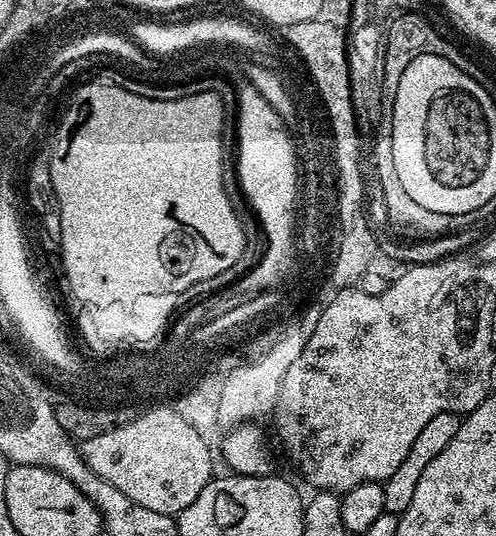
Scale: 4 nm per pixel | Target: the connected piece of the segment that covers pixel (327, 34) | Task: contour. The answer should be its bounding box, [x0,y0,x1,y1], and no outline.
[283,17,361,145]

